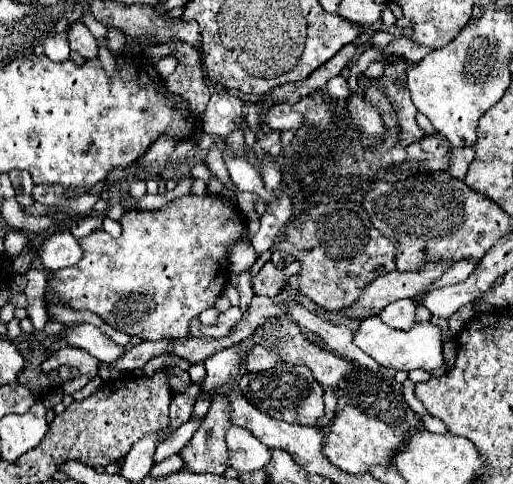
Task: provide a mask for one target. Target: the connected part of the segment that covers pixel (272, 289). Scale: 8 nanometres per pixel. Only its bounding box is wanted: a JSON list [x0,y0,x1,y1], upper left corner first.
[251,261,289,297]

